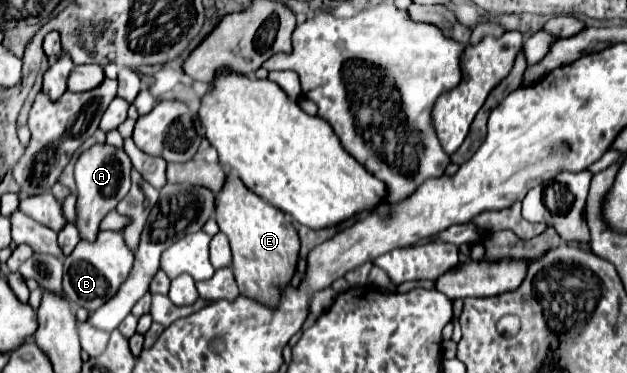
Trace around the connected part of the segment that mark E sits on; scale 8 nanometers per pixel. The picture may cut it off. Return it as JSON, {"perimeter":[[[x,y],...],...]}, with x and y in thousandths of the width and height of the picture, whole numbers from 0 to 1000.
{"perimeter":[[[364,466],[351,515],[344,515],[344,595],[370,660],[370,724],[383,788],[405,799],[418,815],[440,820],[447,767],[456,767],[472,724],[478,643],[469,606],[447,563],[399,515],[383,477]]]}

